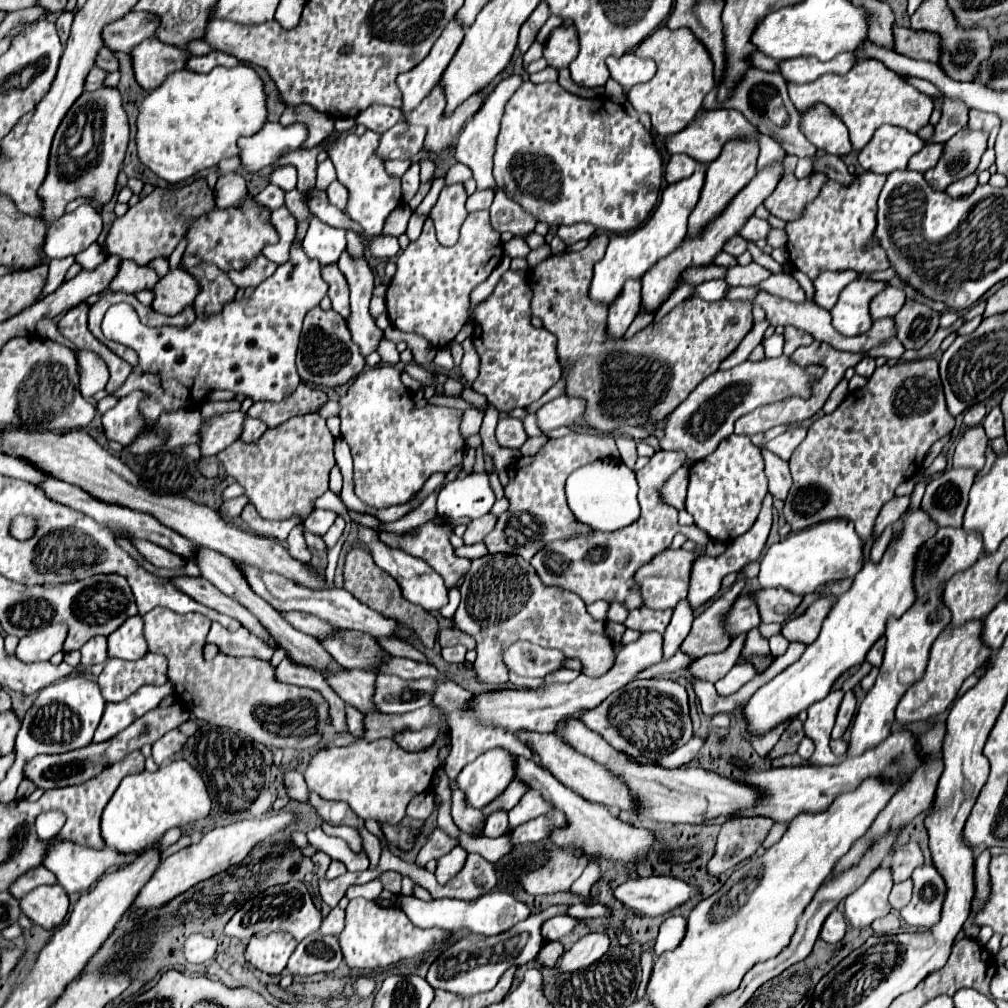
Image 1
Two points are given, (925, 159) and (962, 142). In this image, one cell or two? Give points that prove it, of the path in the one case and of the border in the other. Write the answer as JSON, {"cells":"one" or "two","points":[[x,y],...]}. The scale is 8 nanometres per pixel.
{"cells":"two","points":[[924,175],[930,168],[933,168],[938,163],[938,160],[942,157],[942,154],[944,153],[946,143]]}

